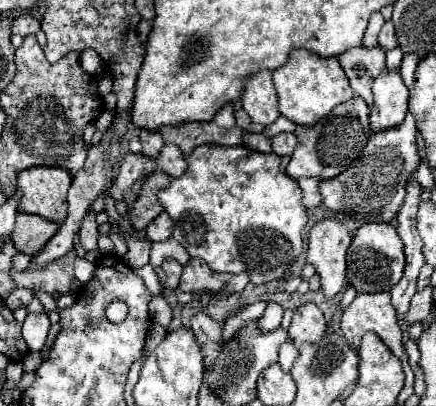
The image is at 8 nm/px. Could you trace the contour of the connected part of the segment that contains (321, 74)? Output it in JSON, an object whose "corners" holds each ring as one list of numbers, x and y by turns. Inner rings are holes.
{"corners":[[298,48,290,52,288,62,274,70,274,86,278,90,280,114,298,126,310,126,320,122,330,110,354,96,350,82,338,62,338,58,320,58,310,50]]}

